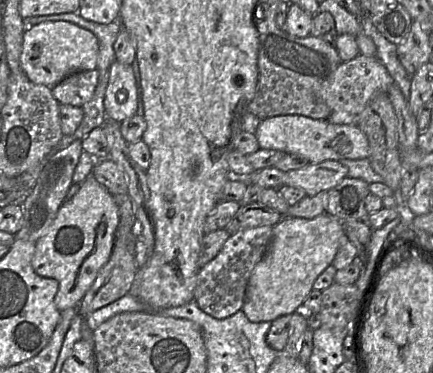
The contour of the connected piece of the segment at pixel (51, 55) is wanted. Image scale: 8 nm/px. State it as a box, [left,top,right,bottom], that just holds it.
[20,21,98,88]

